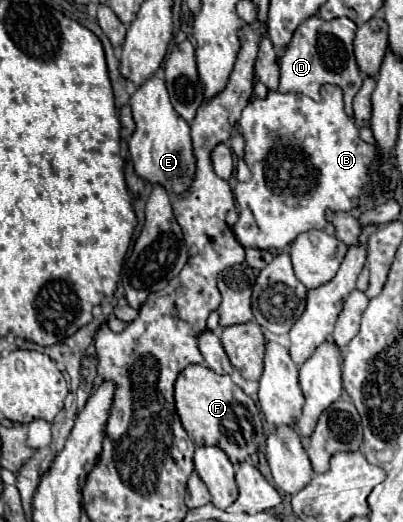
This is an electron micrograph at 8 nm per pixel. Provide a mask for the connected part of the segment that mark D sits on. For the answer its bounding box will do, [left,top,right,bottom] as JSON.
[278,17,362,119]

